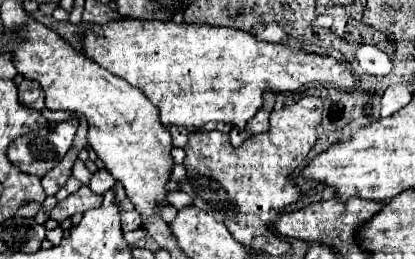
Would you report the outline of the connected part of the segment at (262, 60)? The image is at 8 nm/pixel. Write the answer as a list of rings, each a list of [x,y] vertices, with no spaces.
[[[122,18],[112,20],[106,26],[92,26],[84,30],[82,36],[86,58],[128,80],[128,84],[140,88],[144,96],[158,108],[160,122],[164,126],[178,124],[186,128],[202,128],[206,122],[226,122],[244,130],[244,124],[262,106],[262,92],[266,90],[266,84],[278,92],[294,92],[300,86],[312,82],[332,84],[332,88],[336,90],[350,90],[356,84],[348,66],[344,62],[338,62],[336,58],[306,54],[282,44],[262,42],[244,30]]]

